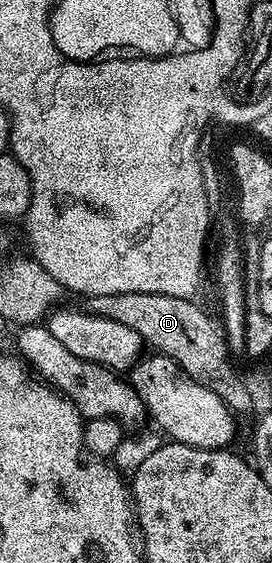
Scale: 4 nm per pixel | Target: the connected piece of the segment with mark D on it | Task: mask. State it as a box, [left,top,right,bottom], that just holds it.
[82,292,251,416]

